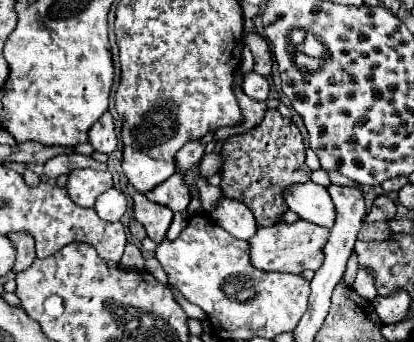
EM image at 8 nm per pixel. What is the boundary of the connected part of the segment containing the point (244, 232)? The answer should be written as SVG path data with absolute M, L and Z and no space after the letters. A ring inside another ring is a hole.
M222 196L222 200L218 200L218 204L216 204L214 212L210 212L210 216L226 232L230 232L232 236L242 238L242 240L250 240L258 230L252 210L246 204L230 200L226 196Z

